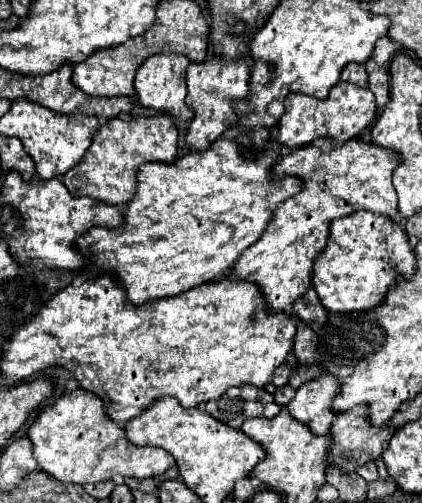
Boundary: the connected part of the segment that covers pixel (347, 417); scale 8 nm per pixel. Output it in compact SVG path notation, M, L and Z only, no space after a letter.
M356 405L344 413L338 413L336 423L332 423L332 431L330 431L334 437L334 445L332 445L332 453L330 453L328 461L332 465L336 465L338 469L354 471L358 465L382 455L382 451L386 449L394 431L396 429L392 429L388 425L382 425L382 427L372 425L370 417L368 417L368 407L364 407L364 405Z

